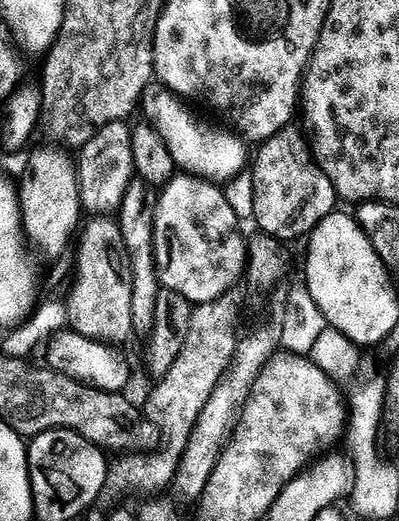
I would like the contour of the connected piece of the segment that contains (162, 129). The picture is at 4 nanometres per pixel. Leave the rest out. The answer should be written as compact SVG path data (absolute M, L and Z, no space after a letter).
M164 89L161 92L161 95L147 100L150 111L148 117L160 136L168 142L170 157L177 168L194 176L203 177L217 185L227 184L229 180L245 170L250 155L244 152L245 144L239 138L231 134L228 136L222 131L215 131L214 128L199 123L170 91Z

